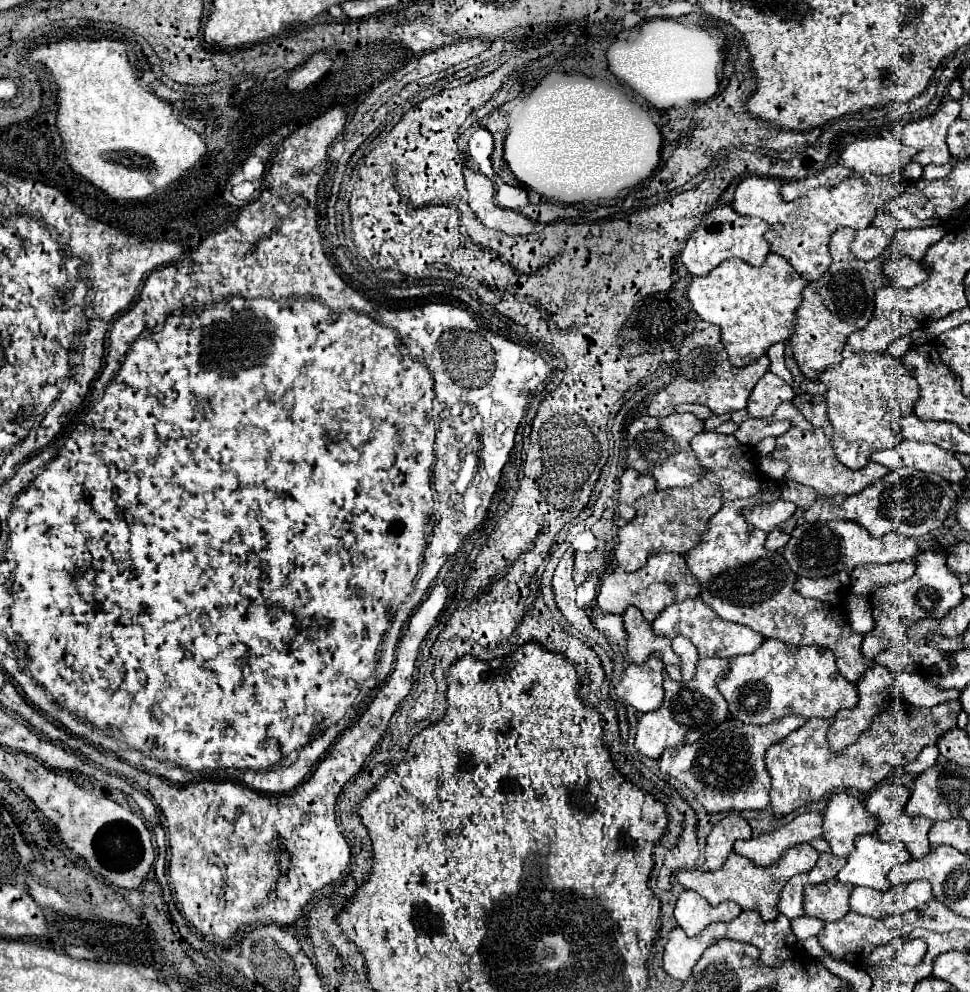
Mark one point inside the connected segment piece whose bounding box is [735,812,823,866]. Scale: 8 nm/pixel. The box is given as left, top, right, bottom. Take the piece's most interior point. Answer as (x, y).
(764, 849)

